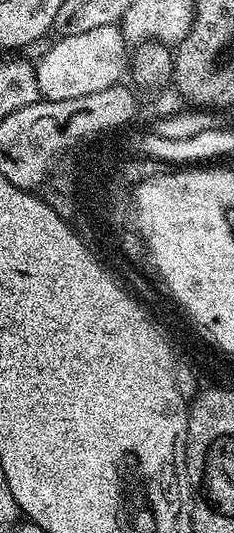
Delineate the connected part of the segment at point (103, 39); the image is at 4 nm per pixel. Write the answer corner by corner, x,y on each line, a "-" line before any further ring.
117,24
83,34
59,36
48,55
37,58
38,92
48,101
67,101
119,84
128,69
128,42

